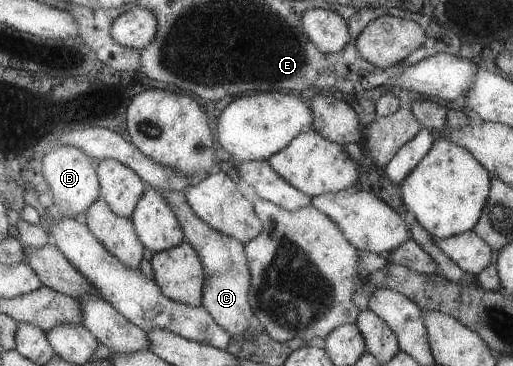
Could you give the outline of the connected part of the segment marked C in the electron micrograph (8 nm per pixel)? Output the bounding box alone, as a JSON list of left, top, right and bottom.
[162,191,254,339]

